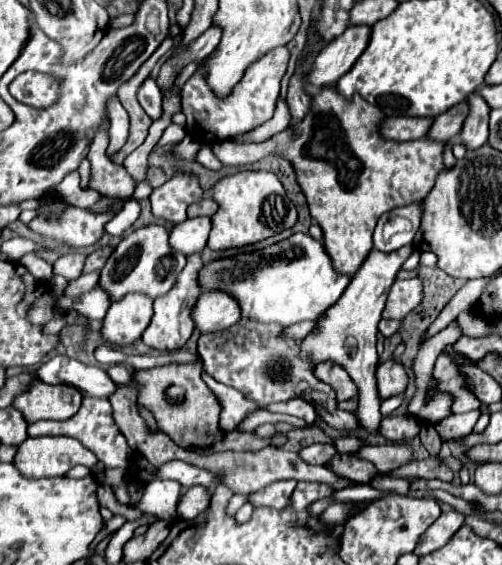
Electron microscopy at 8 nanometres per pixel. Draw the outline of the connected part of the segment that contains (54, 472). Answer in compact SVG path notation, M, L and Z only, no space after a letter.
M60 435L60 437L36 437L26 439L18 447L18 455L14 459L14 465L20 469L20 473L28 479L42 479L42 477L60 477L66 471L70 471L76 465L84 465L90 469L90 473L98 479L98 483L104 483L104 469L98 469L98 459L92 451L88 451L80 441Z

